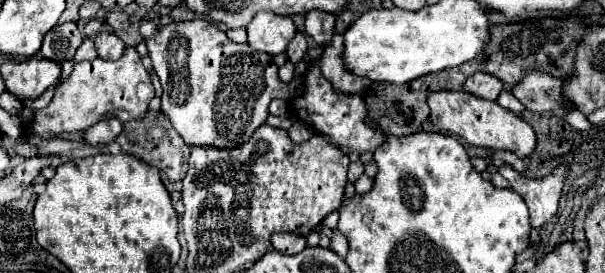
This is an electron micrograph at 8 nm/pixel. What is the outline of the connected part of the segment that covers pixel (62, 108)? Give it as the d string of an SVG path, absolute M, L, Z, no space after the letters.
M126 47L124 55L118 61L82 61L74 65L72 75L56 89L52 103L46 109L36 111L36 117L28 129L24 129L22 143L16 143L16 153L20 157L32 157L36 155L36 147L26 143L26 135L38 135L38 137L54 137L62 131L86 131L90 125L102 121L104 117L118 117L120 121L140 119L144 117L150 99L154 97L154 87L150 83L148 71L140 63L140 55L136 49Z

